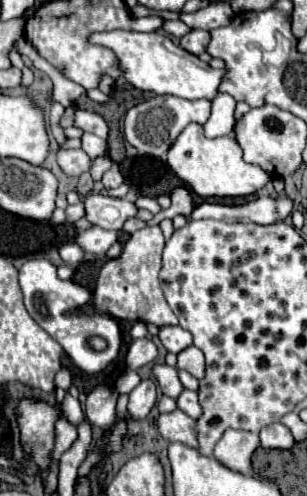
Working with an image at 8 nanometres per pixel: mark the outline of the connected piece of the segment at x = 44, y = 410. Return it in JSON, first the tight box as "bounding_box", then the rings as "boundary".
{"bounding_box":[18,399,60,475],"boundary":[[[22,399],[18,407],[22,447],[28,457],[40,465],[44,475],[48,471],[50,453],[54,447],[54,423],[58,415],[60,411],[56,405],[48,405],[46,401]]]}

